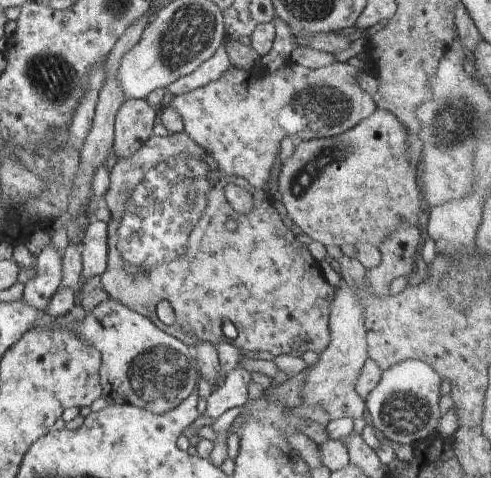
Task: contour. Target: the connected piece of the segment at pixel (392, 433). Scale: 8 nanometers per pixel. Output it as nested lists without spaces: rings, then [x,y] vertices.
[[[408,359],[396,366],[388,367],[388,370],[382,371],[382,378],[378,382],[378,386],[368,394],[365,404],[370,417],[368,423],[376,430],[376,433],[382,434],[386,440],[396,442],[400,445],[413,446],[416,442],[425,440],[432,435],[438,420],[441,418],[439,401],[441,378],[434,372],[431,366],[422,362],[420,359]]]

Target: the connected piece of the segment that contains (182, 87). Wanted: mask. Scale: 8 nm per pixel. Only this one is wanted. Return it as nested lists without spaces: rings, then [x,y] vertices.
[[[222,42],[214,56],[209,60],[202,62],[202,65],[197,71],[180,78],[173,84],[170,84],[166,90],[176,97],[179,93],[203,88],[206,84],[218,80],[218,78],[220,78],[230,66],[230,56],[228,56],[226,46],[224,46],[224,42]]]

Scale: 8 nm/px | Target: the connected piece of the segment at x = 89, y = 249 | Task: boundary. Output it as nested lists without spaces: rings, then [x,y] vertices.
[[[94,218],[83,239],[82,283],[92,276],[100,277],[107,268],[108,224]]]

